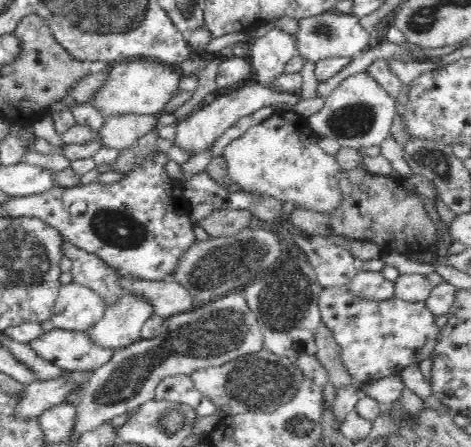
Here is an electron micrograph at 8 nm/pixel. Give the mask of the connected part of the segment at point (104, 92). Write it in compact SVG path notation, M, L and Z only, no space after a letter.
M135 60L114 63L110 78L88 102L99 110L103 119L111 115L135 113L137 115L157 115L180 90L184 74L180 69L171 68L156 60Z

